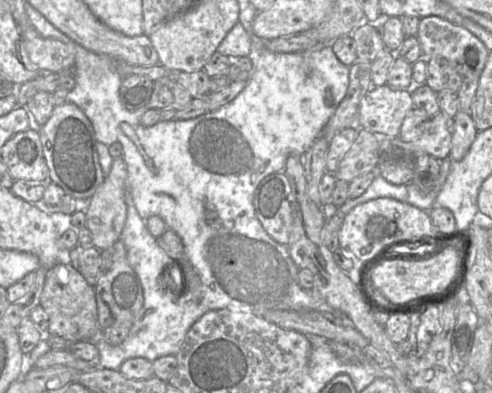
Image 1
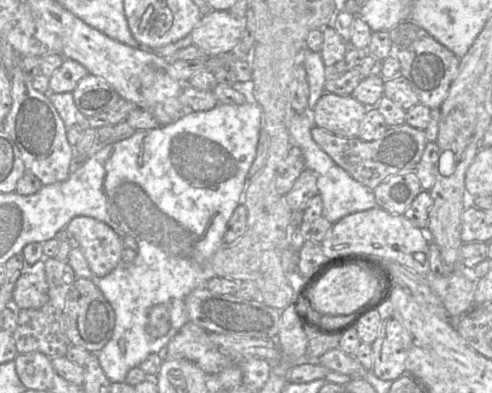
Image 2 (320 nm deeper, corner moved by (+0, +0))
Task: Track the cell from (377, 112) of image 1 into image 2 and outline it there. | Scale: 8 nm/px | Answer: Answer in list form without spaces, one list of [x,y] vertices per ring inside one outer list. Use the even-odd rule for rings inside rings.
[[[324,92],[313,109],[315,126],[337,136],[357,137],[368,108],[352,95]]]

